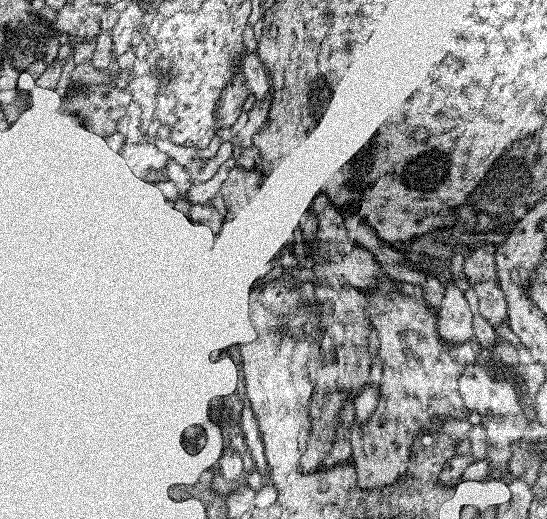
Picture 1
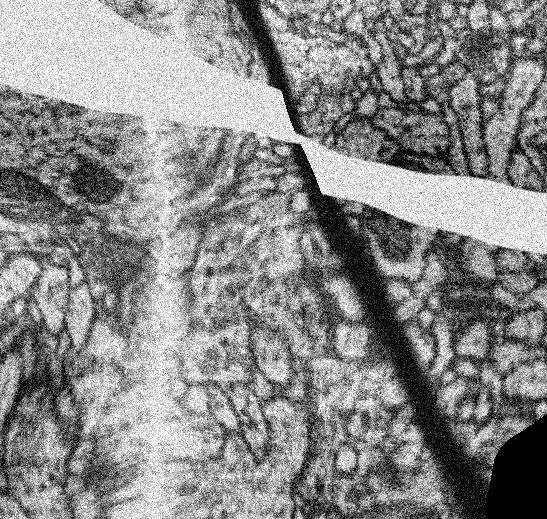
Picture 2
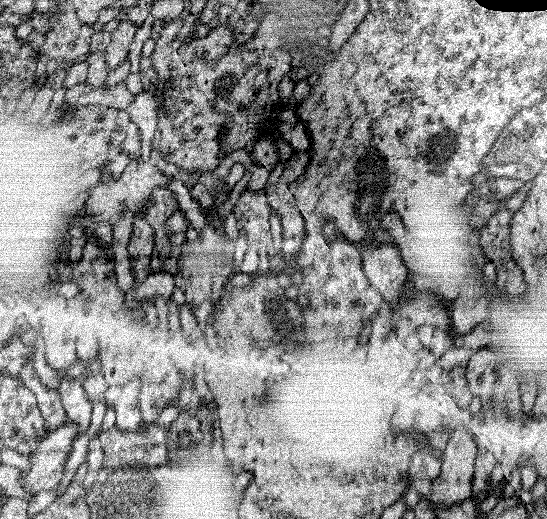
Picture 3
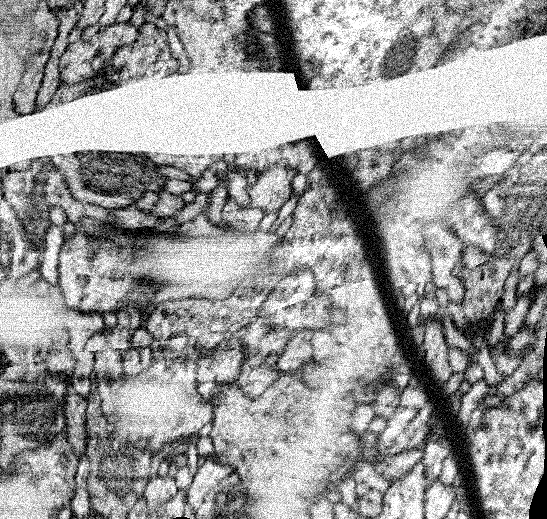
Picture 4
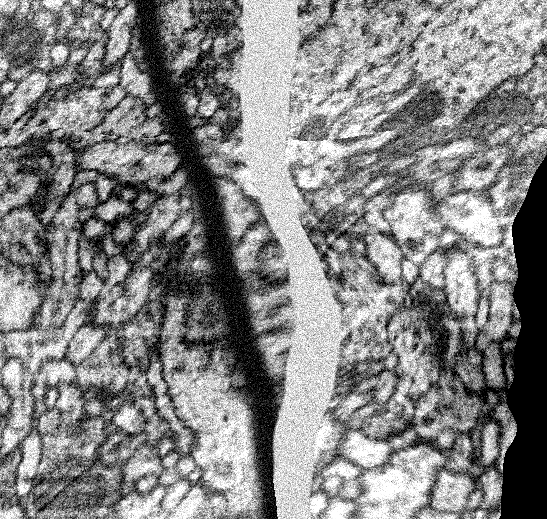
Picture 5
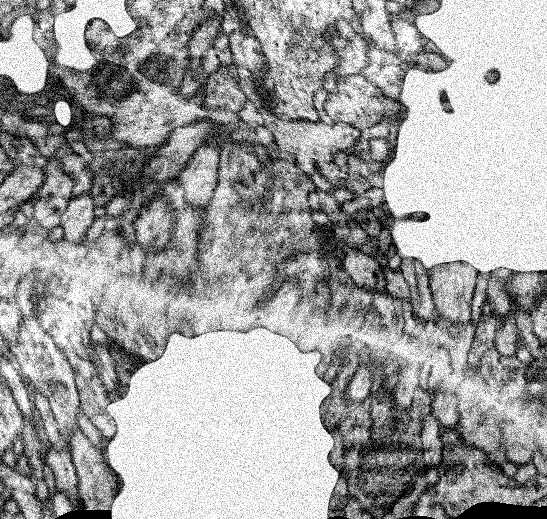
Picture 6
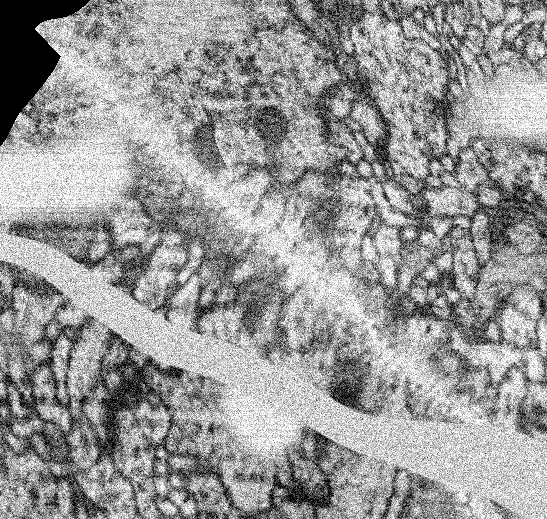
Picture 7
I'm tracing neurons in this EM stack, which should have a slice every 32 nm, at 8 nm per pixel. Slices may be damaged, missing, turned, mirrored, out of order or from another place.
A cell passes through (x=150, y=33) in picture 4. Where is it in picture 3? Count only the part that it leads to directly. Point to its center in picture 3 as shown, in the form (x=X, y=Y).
(x=130, y=145)

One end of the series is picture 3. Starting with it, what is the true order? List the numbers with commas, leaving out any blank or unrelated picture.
3, 1, 7, 5, 6, 2, 4

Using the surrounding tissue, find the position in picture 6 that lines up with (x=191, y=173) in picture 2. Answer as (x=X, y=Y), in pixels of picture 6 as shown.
(x=162, y=77)

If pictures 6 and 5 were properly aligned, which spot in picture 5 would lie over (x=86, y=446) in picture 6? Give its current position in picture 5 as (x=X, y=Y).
(x=411, y=456)

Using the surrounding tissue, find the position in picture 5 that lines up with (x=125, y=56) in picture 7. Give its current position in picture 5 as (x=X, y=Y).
(x=510, y=9)

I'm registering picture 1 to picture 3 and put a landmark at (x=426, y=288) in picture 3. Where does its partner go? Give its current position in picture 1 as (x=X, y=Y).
(x=406, y=297)

